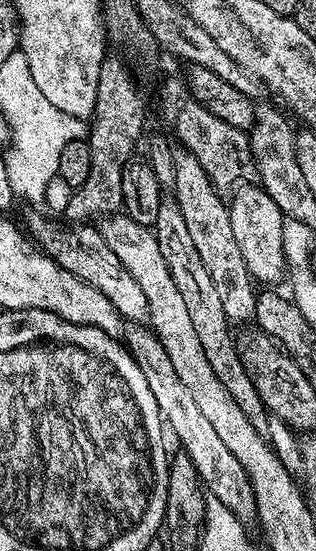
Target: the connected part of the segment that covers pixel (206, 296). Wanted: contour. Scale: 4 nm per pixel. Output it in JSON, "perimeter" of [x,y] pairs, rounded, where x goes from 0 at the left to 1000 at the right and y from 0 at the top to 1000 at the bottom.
{"perimeter":[[[544,359],[516,361],[506,390],[494,396],[481,419],[500,436],[506,461],[519,461],[519,475],[532,475],[532,490],[544,490],[544,512],[557,512],[557,526],[570,526],[570,541],[582,541],[582,557],[595,563],[595,577],[608,577],[608,599],[620,599],[620,608],[633,613],[646,644],[658,650],[674,677],[684,679],[684,686],[696,690],[737,730],[759,737],[759,744],[791,760],[794,768],[820,780],[839,779],[845,775],[842,762],[848,764],[842,739],[810,708],[810,701],[791,690],[778,666],[766,662],[766,646],[747,630],[747,610],[741,617],[737,606],[728,604],[734,601],[731,584],[709,570],[709,555],[696,555],[696,541],[684,535],[684,525],[671,521],[671,505],[658,505],[658,490],[646,490],[646,475],[633,475],[633,461],[620,461],[620,446],[608,441],[608,432],[595,426],[595,410],[582,405],[582,388],[570,388],[570,374],[554,363]]]}

